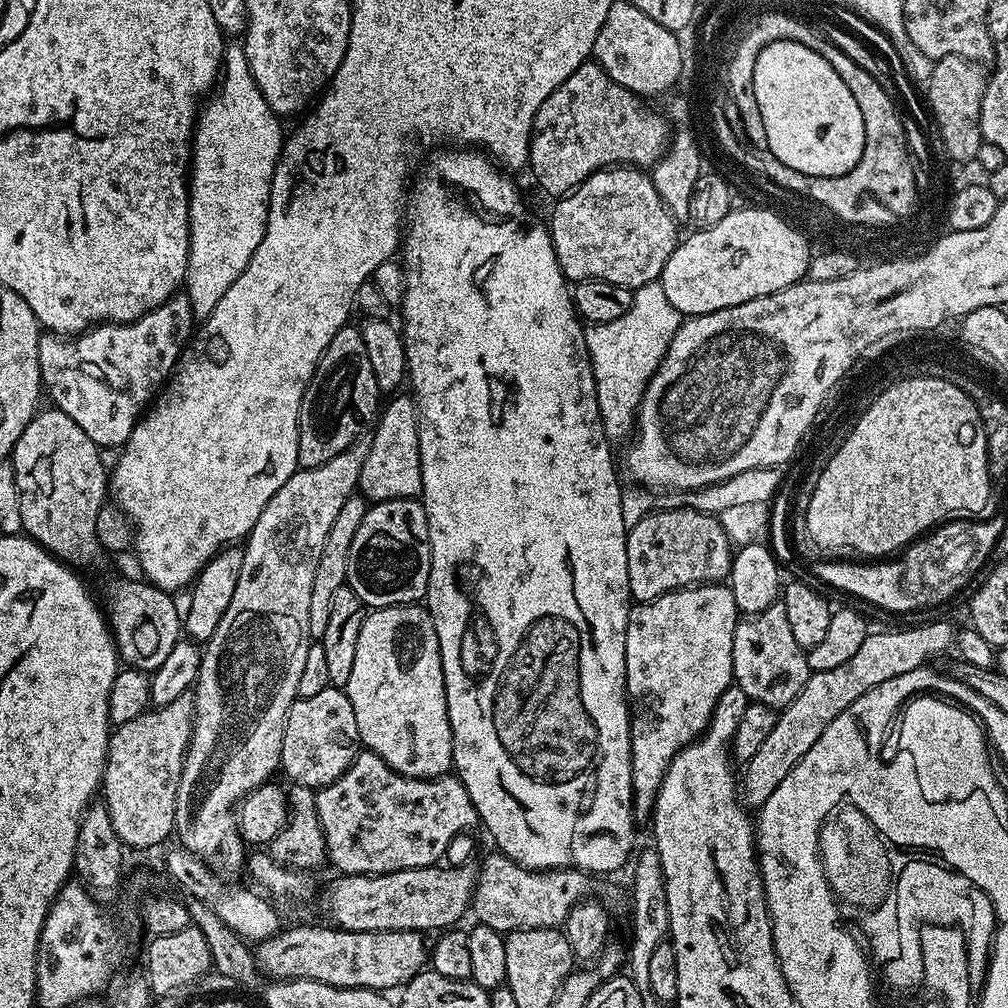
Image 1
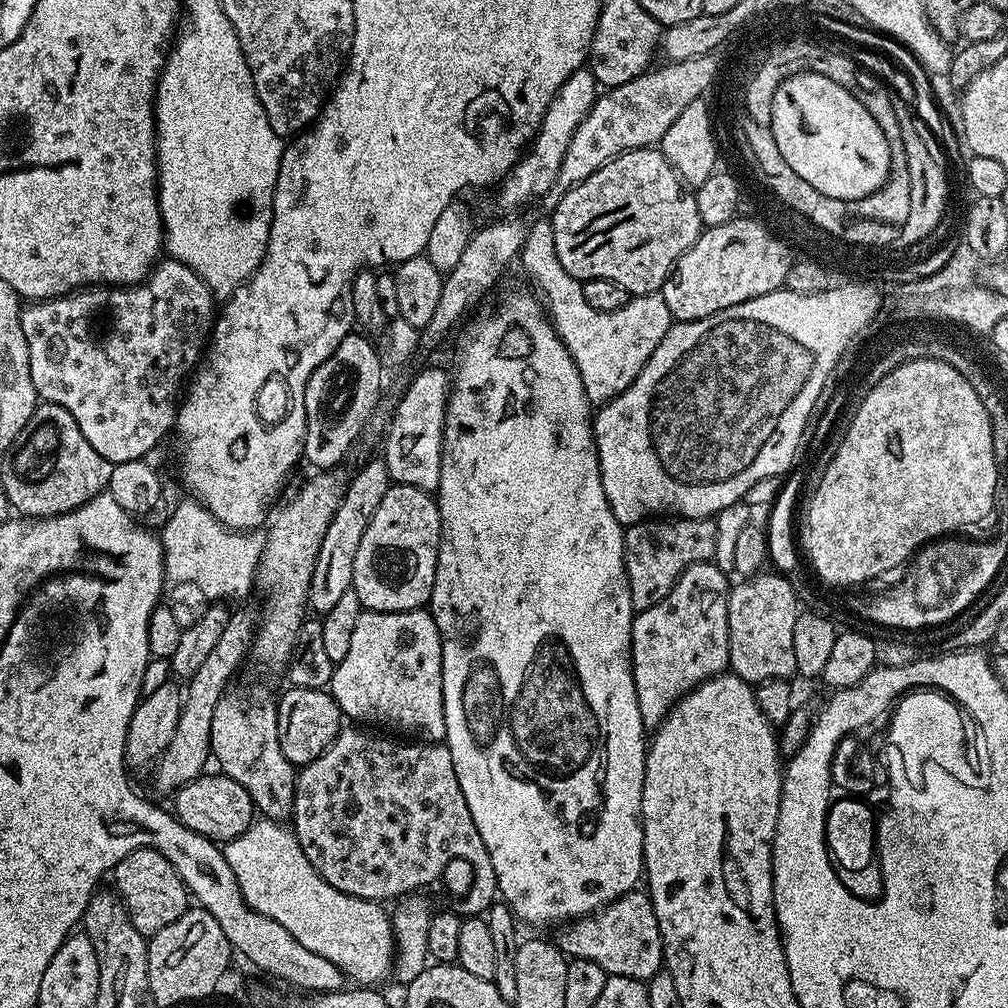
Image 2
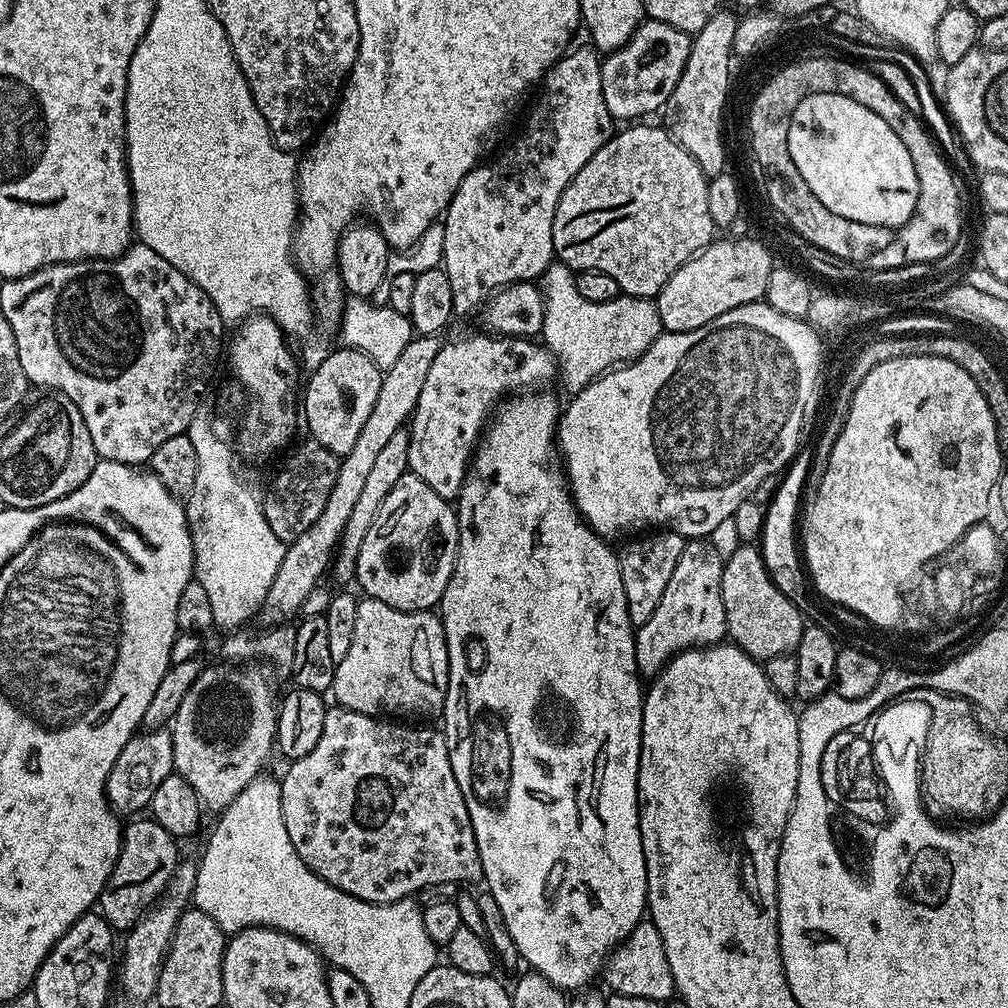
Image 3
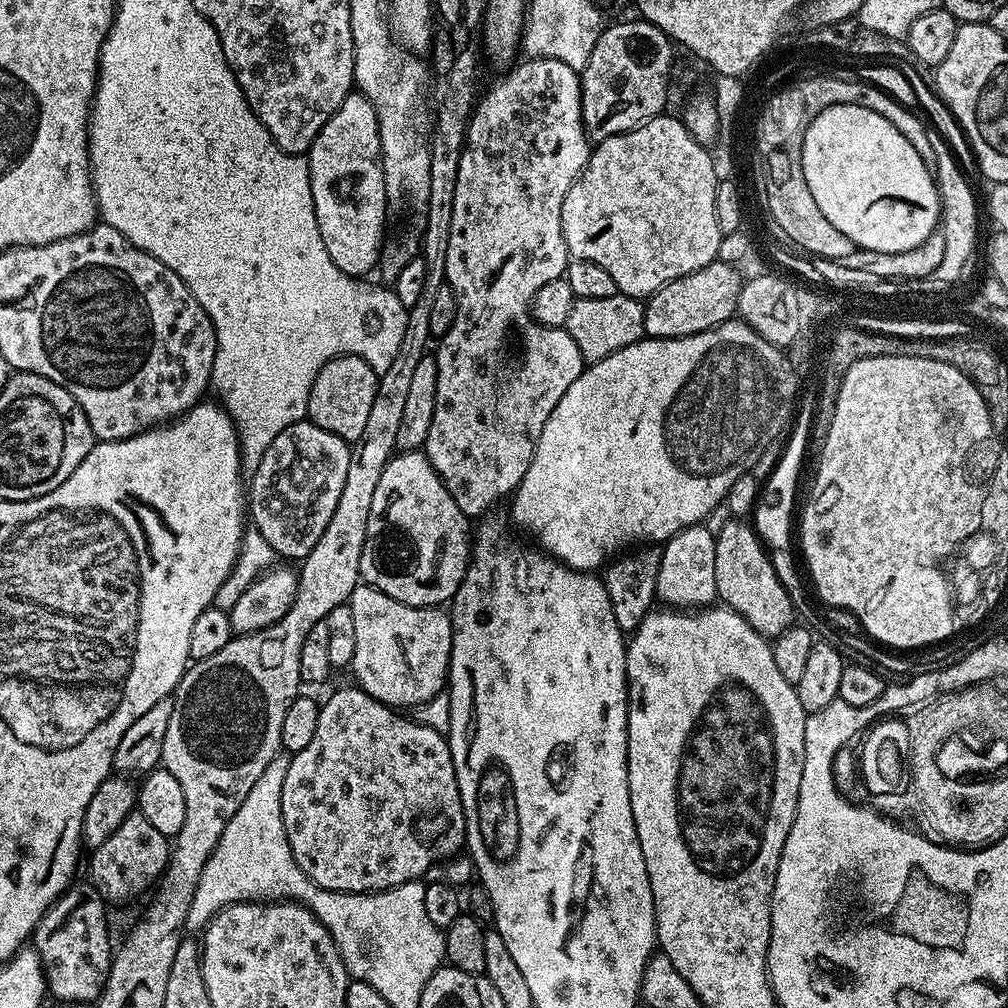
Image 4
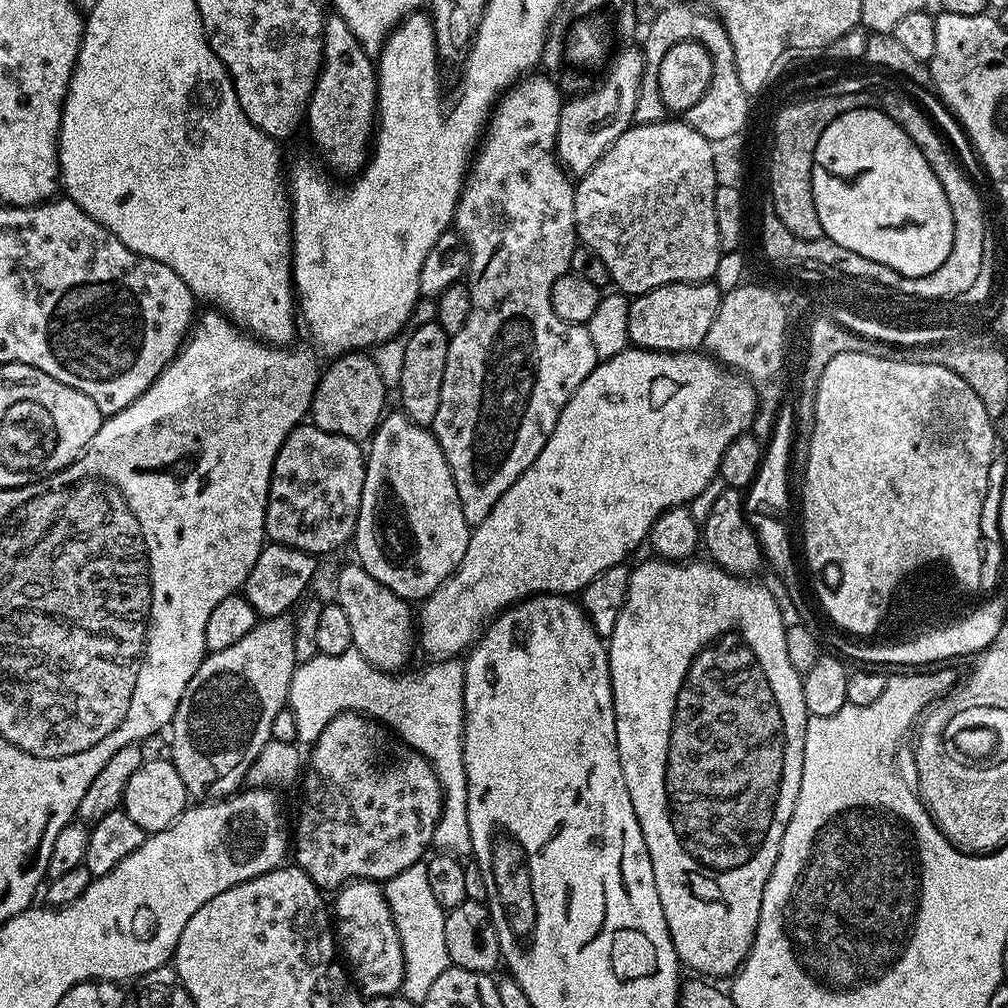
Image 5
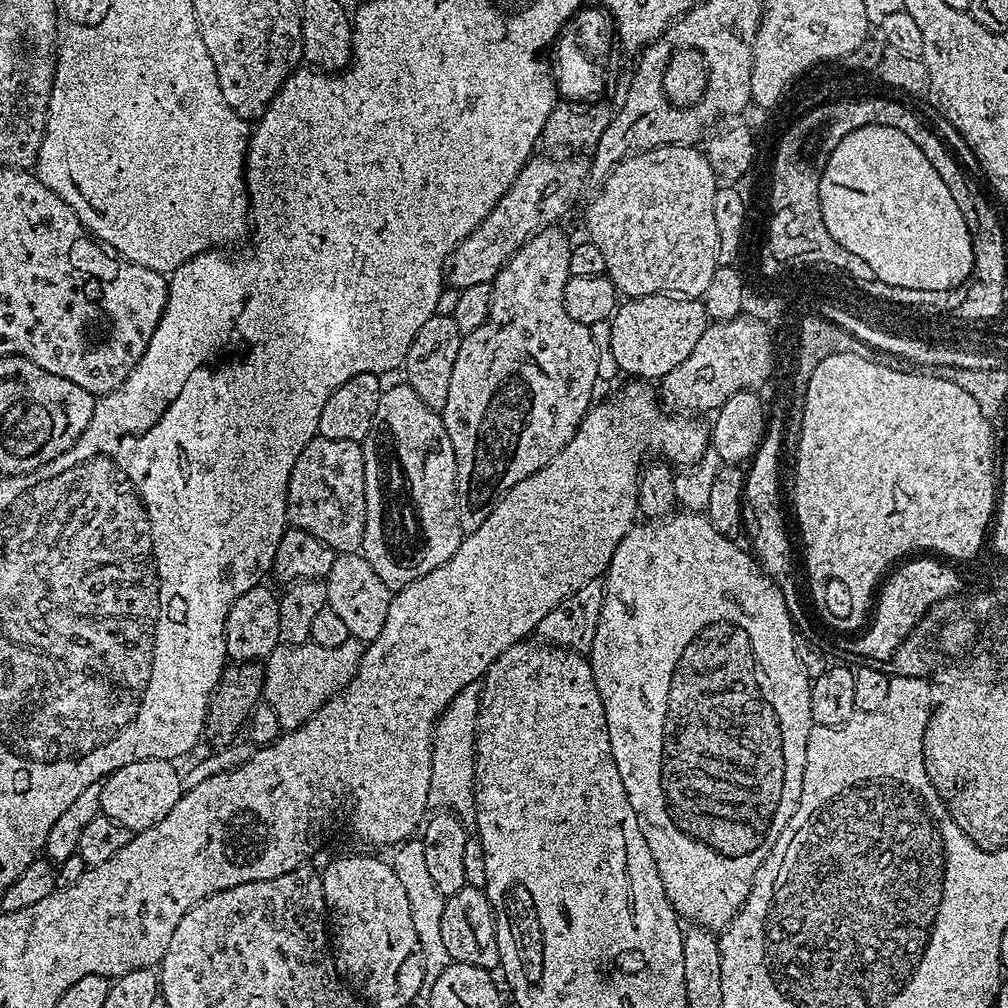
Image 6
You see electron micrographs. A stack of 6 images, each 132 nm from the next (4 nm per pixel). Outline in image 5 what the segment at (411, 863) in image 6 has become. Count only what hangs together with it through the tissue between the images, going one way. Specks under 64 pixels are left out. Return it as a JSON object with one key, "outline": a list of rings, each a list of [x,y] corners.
{"outline":[[[421,862],[402,870],[394,878],[390,878],[383,885],[384,897],[394,918],[394,926],[398,930],[398,938],[402,942],[404,955],[404,983],[402,995],[416,1005],[423,1005],[426,994],[430,994],[430,986],[450,966],[448,951],[446,950],[446,930],[444,917],[446,909],[438,906],[430,891],[430,874],[427,863]]]}

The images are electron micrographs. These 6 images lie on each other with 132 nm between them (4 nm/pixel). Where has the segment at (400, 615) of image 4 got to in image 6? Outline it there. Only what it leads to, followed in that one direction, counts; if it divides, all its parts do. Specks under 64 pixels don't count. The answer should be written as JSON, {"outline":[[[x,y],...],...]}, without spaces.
{"outline":[[[359,551],[339,553],[334,566],[330,566],[326,583],[328,607],[342,617],[342,622],[346,622],[351,639],[367,642],[382,634],[382,622],[386,622],[394,592],[386,586],[386,582],[382,582],[382,578],[378,578],[378,574],[374,574],[374,566],[366,562],[363,554]]]}

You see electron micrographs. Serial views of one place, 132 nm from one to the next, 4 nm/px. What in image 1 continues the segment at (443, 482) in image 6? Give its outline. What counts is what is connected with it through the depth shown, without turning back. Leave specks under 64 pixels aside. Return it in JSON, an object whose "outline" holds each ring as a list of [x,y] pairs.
{"outline":[[[416,498],[373,503],[366,518],[362,518],[362,526],[358,526],[358,534],[354,534],[354,542],[350,546],[347,587],[352,588],[363,604],[372,610],[395,608],[398,604],[414,604],[427,597],[431,569],[430,530],[423,503]]]}

